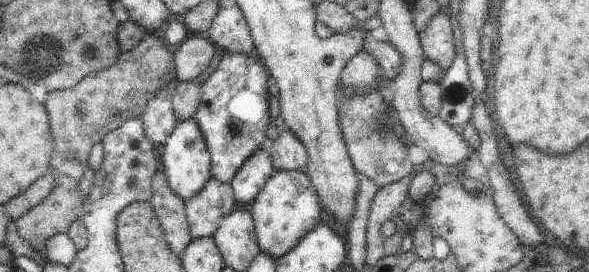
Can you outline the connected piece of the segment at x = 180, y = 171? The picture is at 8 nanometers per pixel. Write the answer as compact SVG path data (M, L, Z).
M194 118L179 122L172 131L162 154L162 166L169 189L184 202L194 198L211 179L211 156Z

